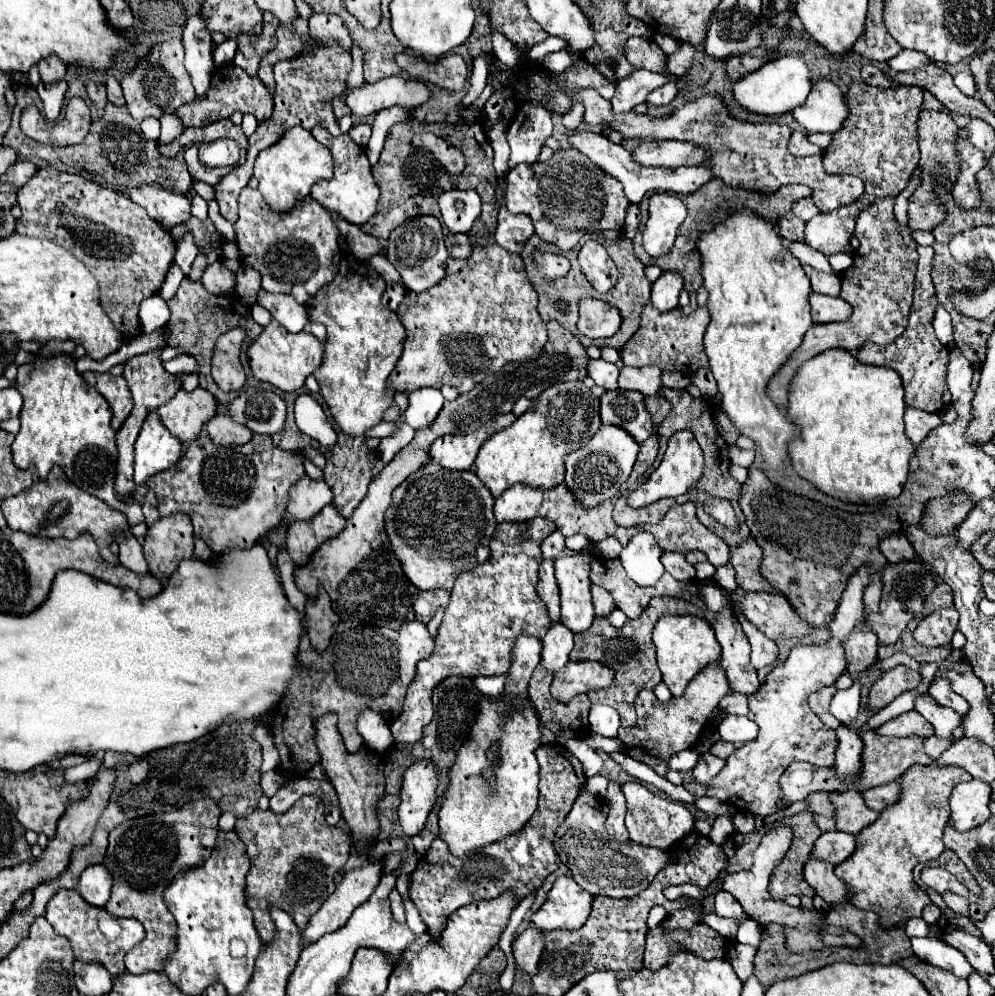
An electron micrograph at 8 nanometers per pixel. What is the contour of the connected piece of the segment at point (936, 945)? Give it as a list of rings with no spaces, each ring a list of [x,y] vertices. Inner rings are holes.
[[[910,939],[914,955],[920,961],[926,961],[930,965],[936,965],[940,969],[946,969],[962,979],[968,979],[974,973],[974,967],[966,961],[966,957],[962,953],[958,953],[958,949],[942,943],[940,939]]]

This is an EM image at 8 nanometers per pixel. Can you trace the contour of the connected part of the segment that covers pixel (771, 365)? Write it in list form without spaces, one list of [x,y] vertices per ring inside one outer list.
[[[738,211],[726,223],[718,223],[714,231],[706,231],[698,239],[698,253],[702,255],[710,311],[704,349],[722,395],[722,407],[742,435],[756,443],[764,463],[770,469],[782,469],[788,461],[788,441],[798,435],[798,427],[768,399],[766,385],[792,351],[798,349],[812,325],[808,305],[810,279],[784,245],[776,227],[750,215],[750,211]]]

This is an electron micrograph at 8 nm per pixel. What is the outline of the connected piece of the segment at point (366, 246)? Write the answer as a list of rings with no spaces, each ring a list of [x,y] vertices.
[[[332,213],[332,217],[334,217],[340,233],[348,237],[348,245],[350,245],[350,249],[352,249],[352,253],[354,253],[356,259],[366,261],[366,259],[370,259],[370,255],[378,255],[378,251],[384,253],[384,245],[382,245],[380,239],[364,233],[358,225],[344,223],[344,219],[340,219],[340,217],[334,215],[334,213]]]

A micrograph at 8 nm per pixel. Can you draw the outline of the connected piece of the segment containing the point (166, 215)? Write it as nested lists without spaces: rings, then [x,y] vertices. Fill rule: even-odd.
[[[142,185],[140,189],[124,189],[122,195],[130,197],[134,203],[146,209],[150,219],[170,231],[174,225],[186,223],[190,219],[190,199],[184,195],[170,193],[162,187]]]

